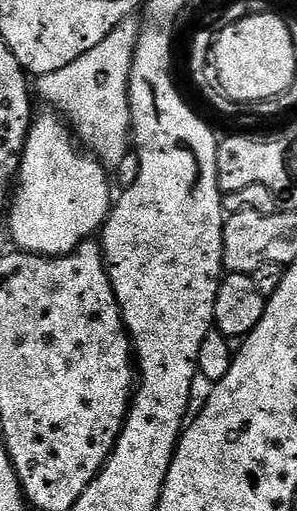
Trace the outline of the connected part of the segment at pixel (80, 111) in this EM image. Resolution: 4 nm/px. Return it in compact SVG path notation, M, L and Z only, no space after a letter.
M128 18L118 24L98 46L93 46L85 54L81 54L79 62L69 62L65 70L57 70L53 74L38 77L39 92L43 100L73 129L74 135L81 141L82 147L88 153L94 154L108 169L115 169L125 158L132 147L131 111L129 110L129 70L135 53L135 43L139 41L140 25L134 24L134 19Z

